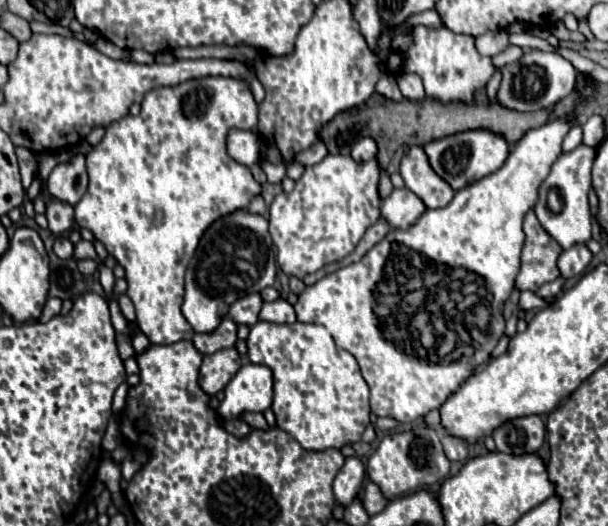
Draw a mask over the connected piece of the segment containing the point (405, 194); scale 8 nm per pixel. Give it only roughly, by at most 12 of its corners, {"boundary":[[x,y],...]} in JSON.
{"boundary":[[393,189],[381,217],[393,229],[411,227],[425,203],[409,189]]}

